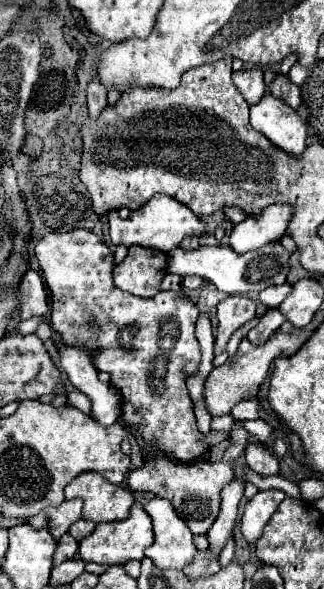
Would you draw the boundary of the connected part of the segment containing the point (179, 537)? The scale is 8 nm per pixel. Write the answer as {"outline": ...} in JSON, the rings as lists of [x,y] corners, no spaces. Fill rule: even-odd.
{"outline":[[[165,498],[149,500],[145,510],[153,520],[155,534],[155,542],[145,550],[145,556],[163,570],[183,570],[197,554],[189,526],[175,514]]]}

